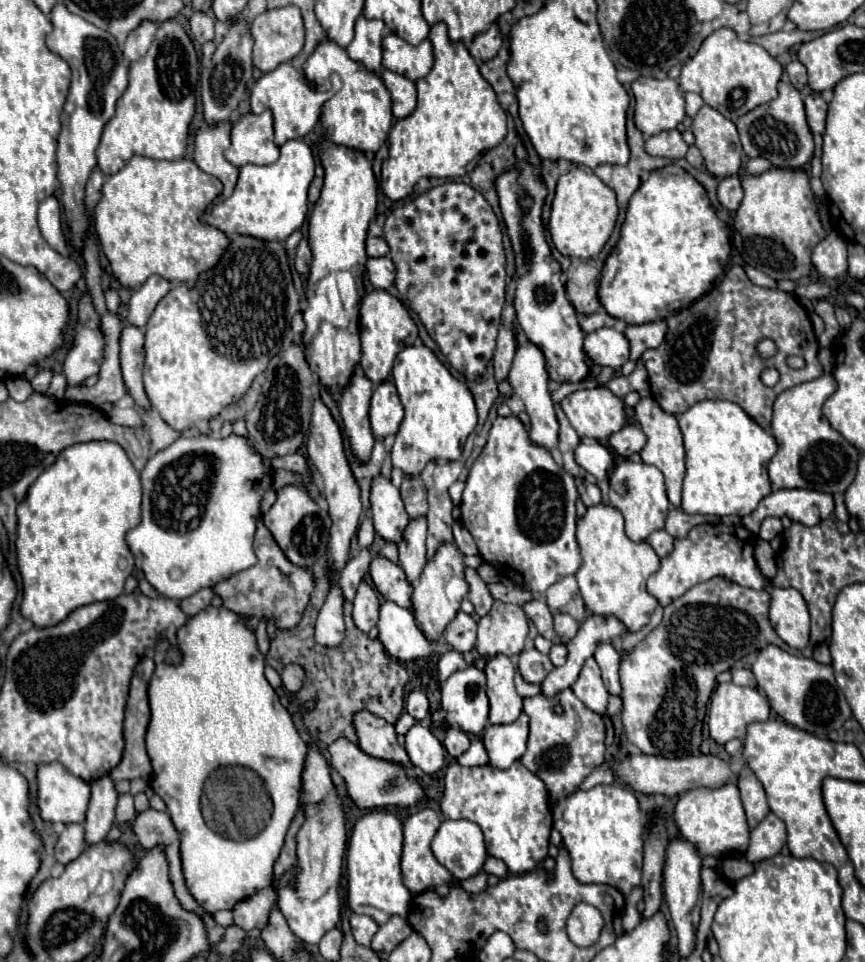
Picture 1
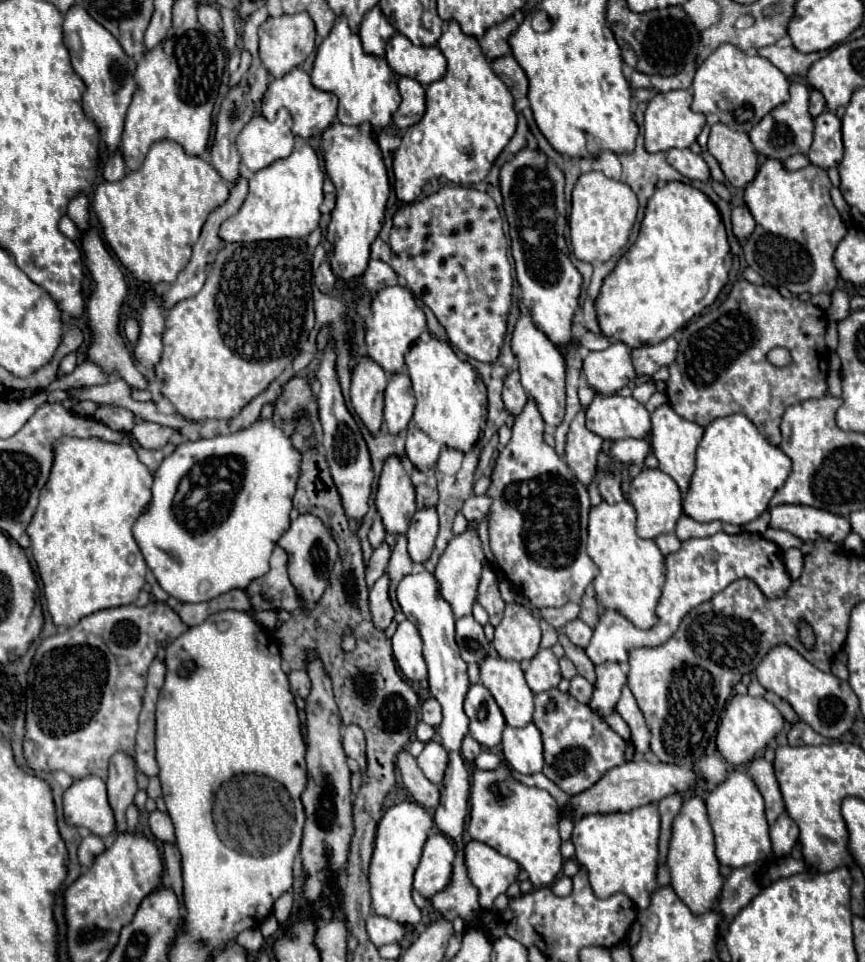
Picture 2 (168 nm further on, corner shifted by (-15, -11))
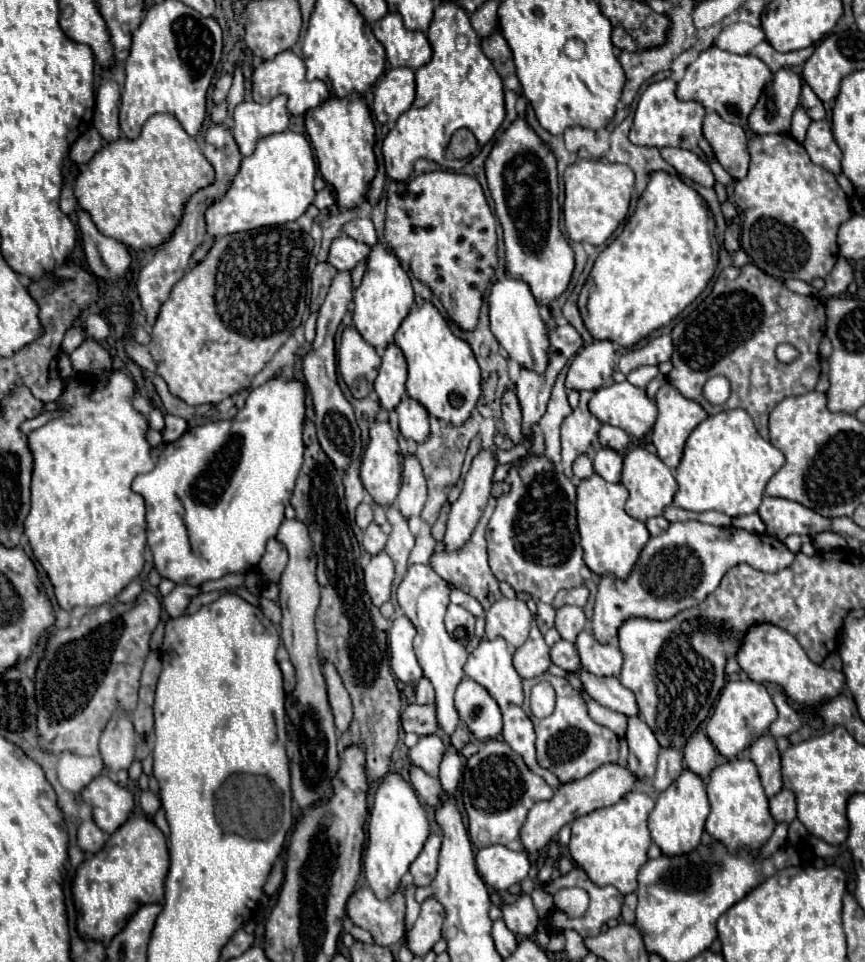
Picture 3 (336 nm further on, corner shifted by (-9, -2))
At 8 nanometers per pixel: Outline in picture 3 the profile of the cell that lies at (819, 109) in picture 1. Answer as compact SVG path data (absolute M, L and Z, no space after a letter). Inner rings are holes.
M827 120L811 122L803 146L815 164L823 166L835 176L841 174L841 150L837 142L833 140L831 126Z

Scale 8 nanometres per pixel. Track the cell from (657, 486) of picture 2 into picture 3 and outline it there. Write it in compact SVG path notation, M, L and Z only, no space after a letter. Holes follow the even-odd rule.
M635 446L625 454L621 484L629 490L625 512L641 522L645 522L651 516L661 516L663 508L671 504L673 494L677 492L677 482L669 466L665 466L657 454L647 452L643 446Z

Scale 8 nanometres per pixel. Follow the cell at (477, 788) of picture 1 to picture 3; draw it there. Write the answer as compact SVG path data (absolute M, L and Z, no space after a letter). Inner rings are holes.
M493 738L481 744L479 752L473 754L463 770L463 804L469 816L469 836L475 848L487 848L503 844L509 850L521 850L519 830L525 822L529 808L539 800L549 800L553 790L537 776L523 758L511 750L505 740Z

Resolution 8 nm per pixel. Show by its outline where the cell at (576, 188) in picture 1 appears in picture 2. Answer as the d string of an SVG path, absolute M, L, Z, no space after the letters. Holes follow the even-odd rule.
M599 171L583 173L573 189L573 207L569 215L570 242L579 261L609 261L629 241L637 215L637 197L629 185L609 179Z

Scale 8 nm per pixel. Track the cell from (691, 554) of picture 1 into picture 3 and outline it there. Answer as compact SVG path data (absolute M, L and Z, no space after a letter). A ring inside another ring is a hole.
M697 520L669 524L667 530L663 530L659 536L651 536L649 542L643 546L643 550L639 552L639 560L633 566L627 580L619 580L613 574L601 576L599 592L597 592L597 600L595 600L595 614L591 620L591 630L593 630L595 638L601 640L603 644L609 644L609 642L613 644L617 640L619 626L629 618L641 616L641 618L651 618L651 620L669 620L675 614L679 614L681 610L701 604L719 586L719 580L725 576L725 572L741 562L745 562L761 572L777 572L781 568L787 568L793 562L793 558L795 558L795 554L789 548L785 548L785 544L781 540L773 540L773 536L755 534L755 532L739 530L733 526L717 528L711 524L701 524Z

